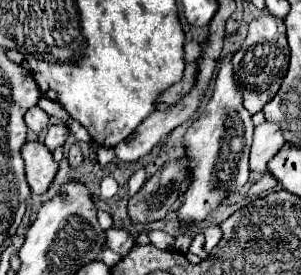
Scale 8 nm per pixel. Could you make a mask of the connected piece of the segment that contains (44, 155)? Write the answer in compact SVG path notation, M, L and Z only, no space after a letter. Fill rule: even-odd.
M27 141L21 147L21 155L25 161L25 171L27 171L31 193L43 195L53 183L57 169L59 169L59 165L53 161L53 153L45 149L45 145L39 141Z

